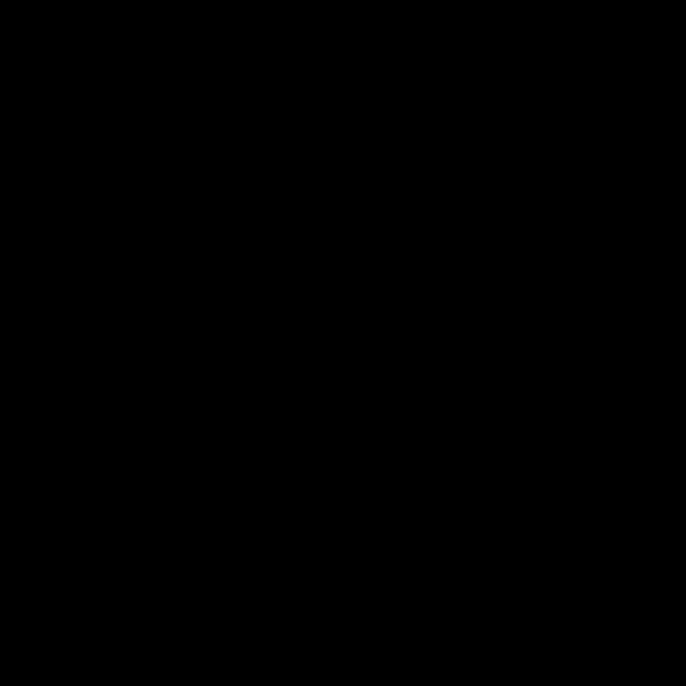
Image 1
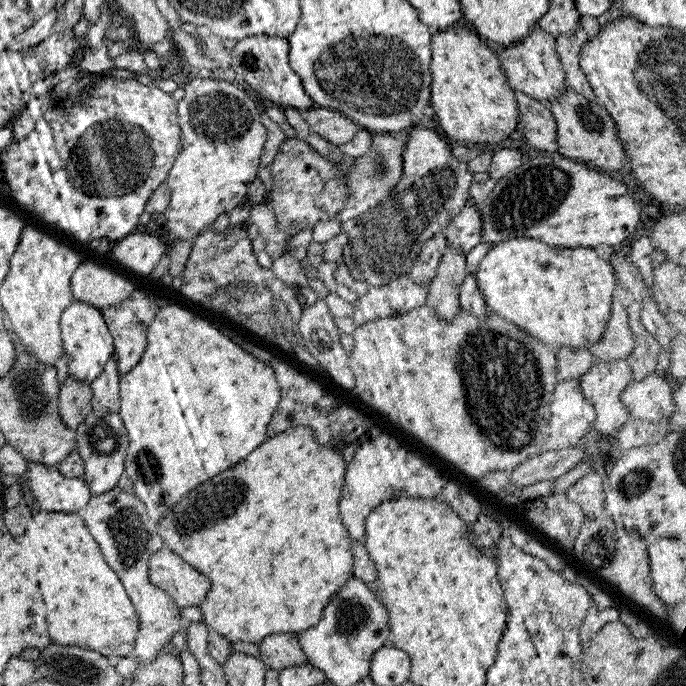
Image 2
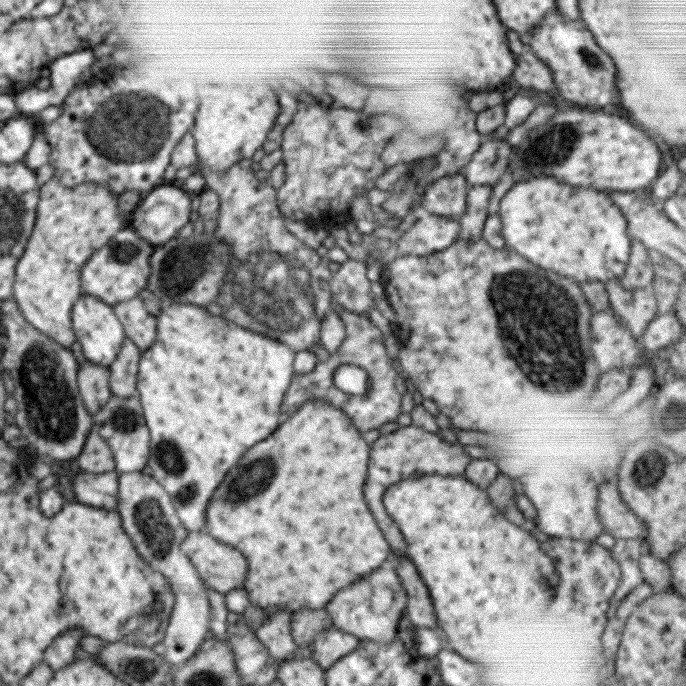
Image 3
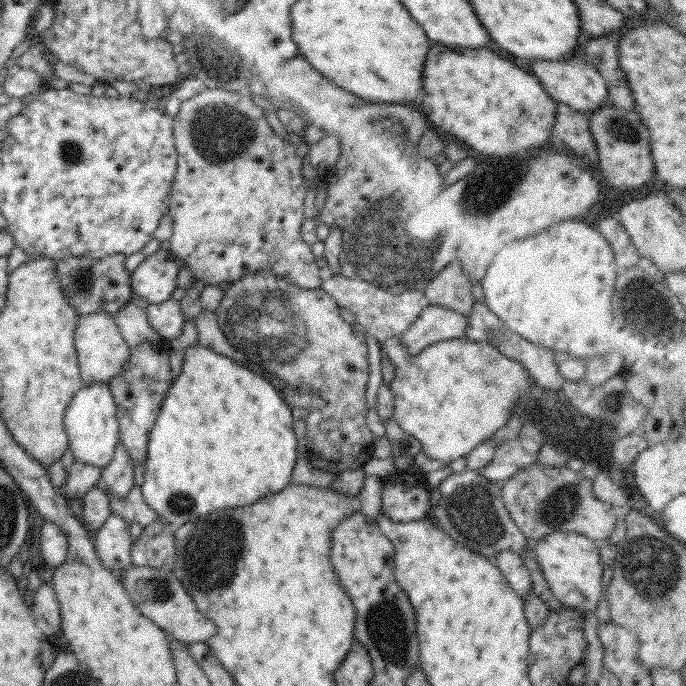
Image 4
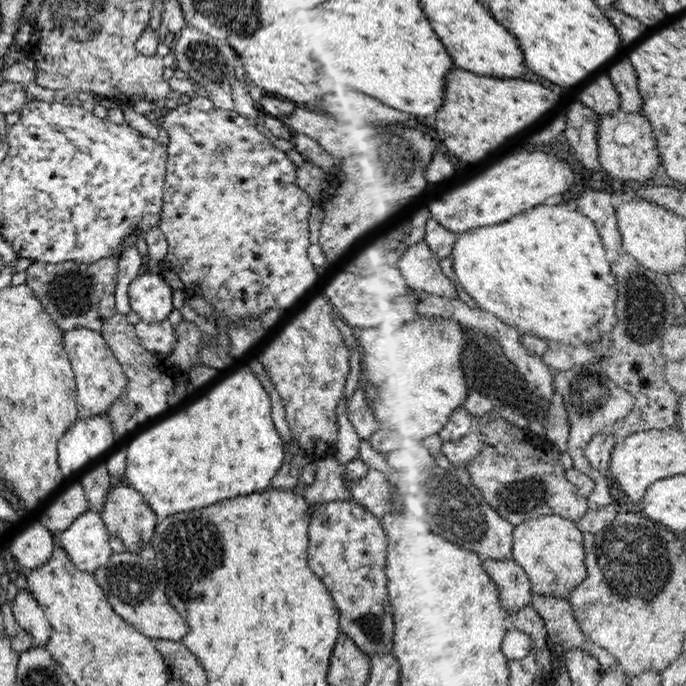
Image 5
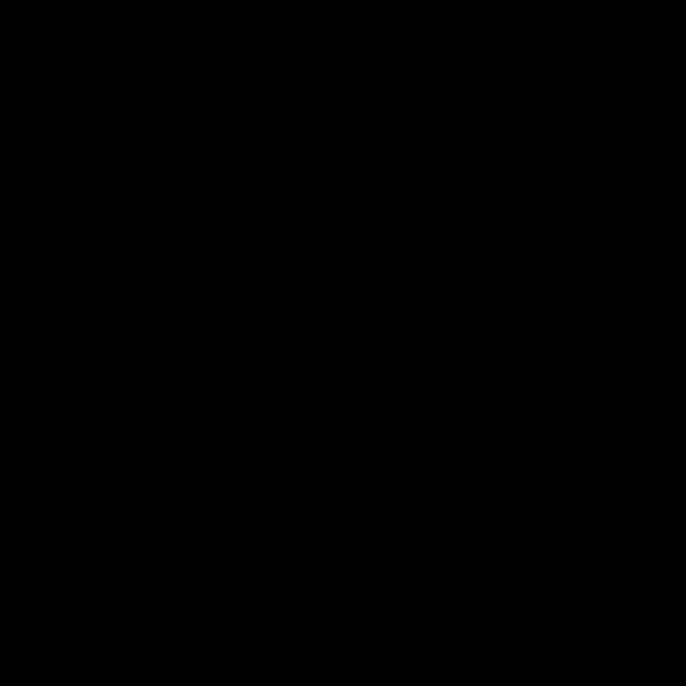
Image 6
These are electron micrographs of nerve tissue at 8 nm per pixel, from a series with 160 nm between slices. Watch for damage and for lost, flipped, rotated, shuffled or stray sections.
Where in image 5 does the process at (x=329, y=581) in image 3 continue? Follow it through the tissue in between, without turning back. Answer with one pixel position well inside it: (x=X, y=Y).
(x=264, y=628)

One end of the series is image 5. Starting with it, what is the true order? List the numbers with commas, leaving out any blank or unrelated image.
5, 4, 2, 3

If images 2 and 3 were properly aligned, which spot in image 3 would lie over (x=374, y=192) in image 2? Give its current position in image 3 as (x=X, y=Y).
(x=385, y=153)

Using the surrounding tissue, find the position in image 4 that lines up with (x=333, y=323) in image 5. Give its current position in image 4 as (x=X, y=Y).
(x=351, y=337)

